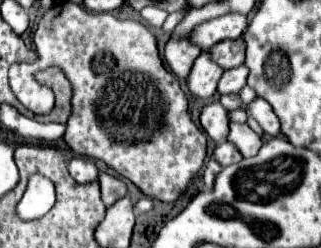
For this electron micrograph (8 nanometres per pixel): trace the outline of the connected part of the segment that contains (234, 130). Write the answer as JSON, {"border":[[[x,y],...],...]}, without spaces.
{"border":[[[229,124],[227,140],[233,142],[233,146],[237,146],[237,150],[245,158],[257,154],[257,150],[261,148],[261,138],[247,124]]]}

